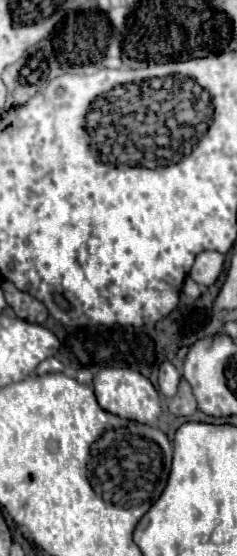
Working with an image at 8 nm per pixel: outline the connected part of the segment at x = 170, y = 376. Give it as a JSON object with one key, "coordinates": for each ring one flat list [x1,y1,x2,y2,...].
{"coordinates":[[164,362,160,366,160,372,158,372,160,394,166,396,166,398,172,398,178,390,178,382,180,382,180,372,170,362]]}

